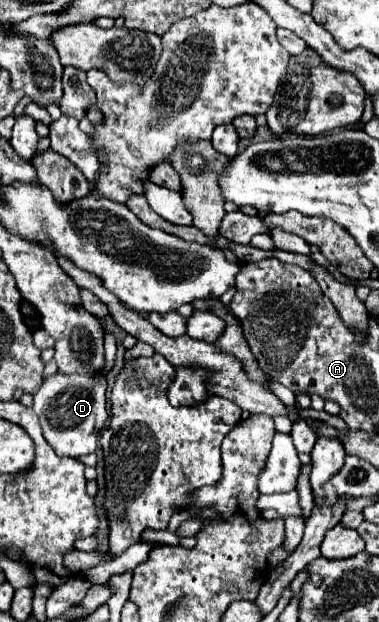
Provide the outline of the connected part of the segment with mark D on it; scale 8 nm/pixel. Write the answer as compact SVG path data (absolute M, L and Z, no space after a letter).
M105 334L105 366L99 374L61 374L55 372L37 390L33 396L33 412L39 416L43 436L57 456L77 458L83 454L91 454L97 448L99 432L107 422L105 408L105 390L107 390L107 374L115 364L117 344L113 334Z

